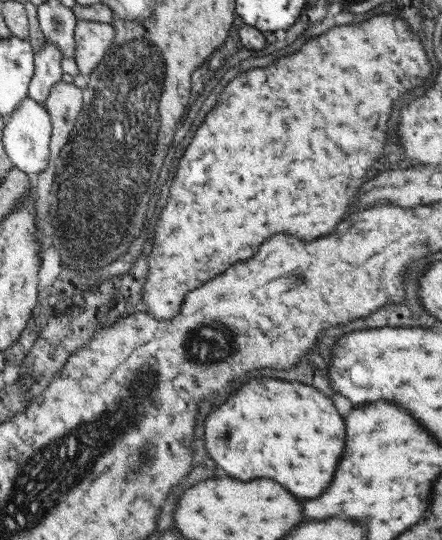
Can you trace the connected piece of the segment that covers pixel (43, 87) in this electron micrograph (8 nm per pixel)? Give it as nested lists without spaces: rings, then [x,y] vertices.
[[[44,39],[42,49],[36,51],[33,58],[35,73],[29,84],[29,97],[36,104],[46,108],[51,89],[62,82],[62,51],[54,43]]]

